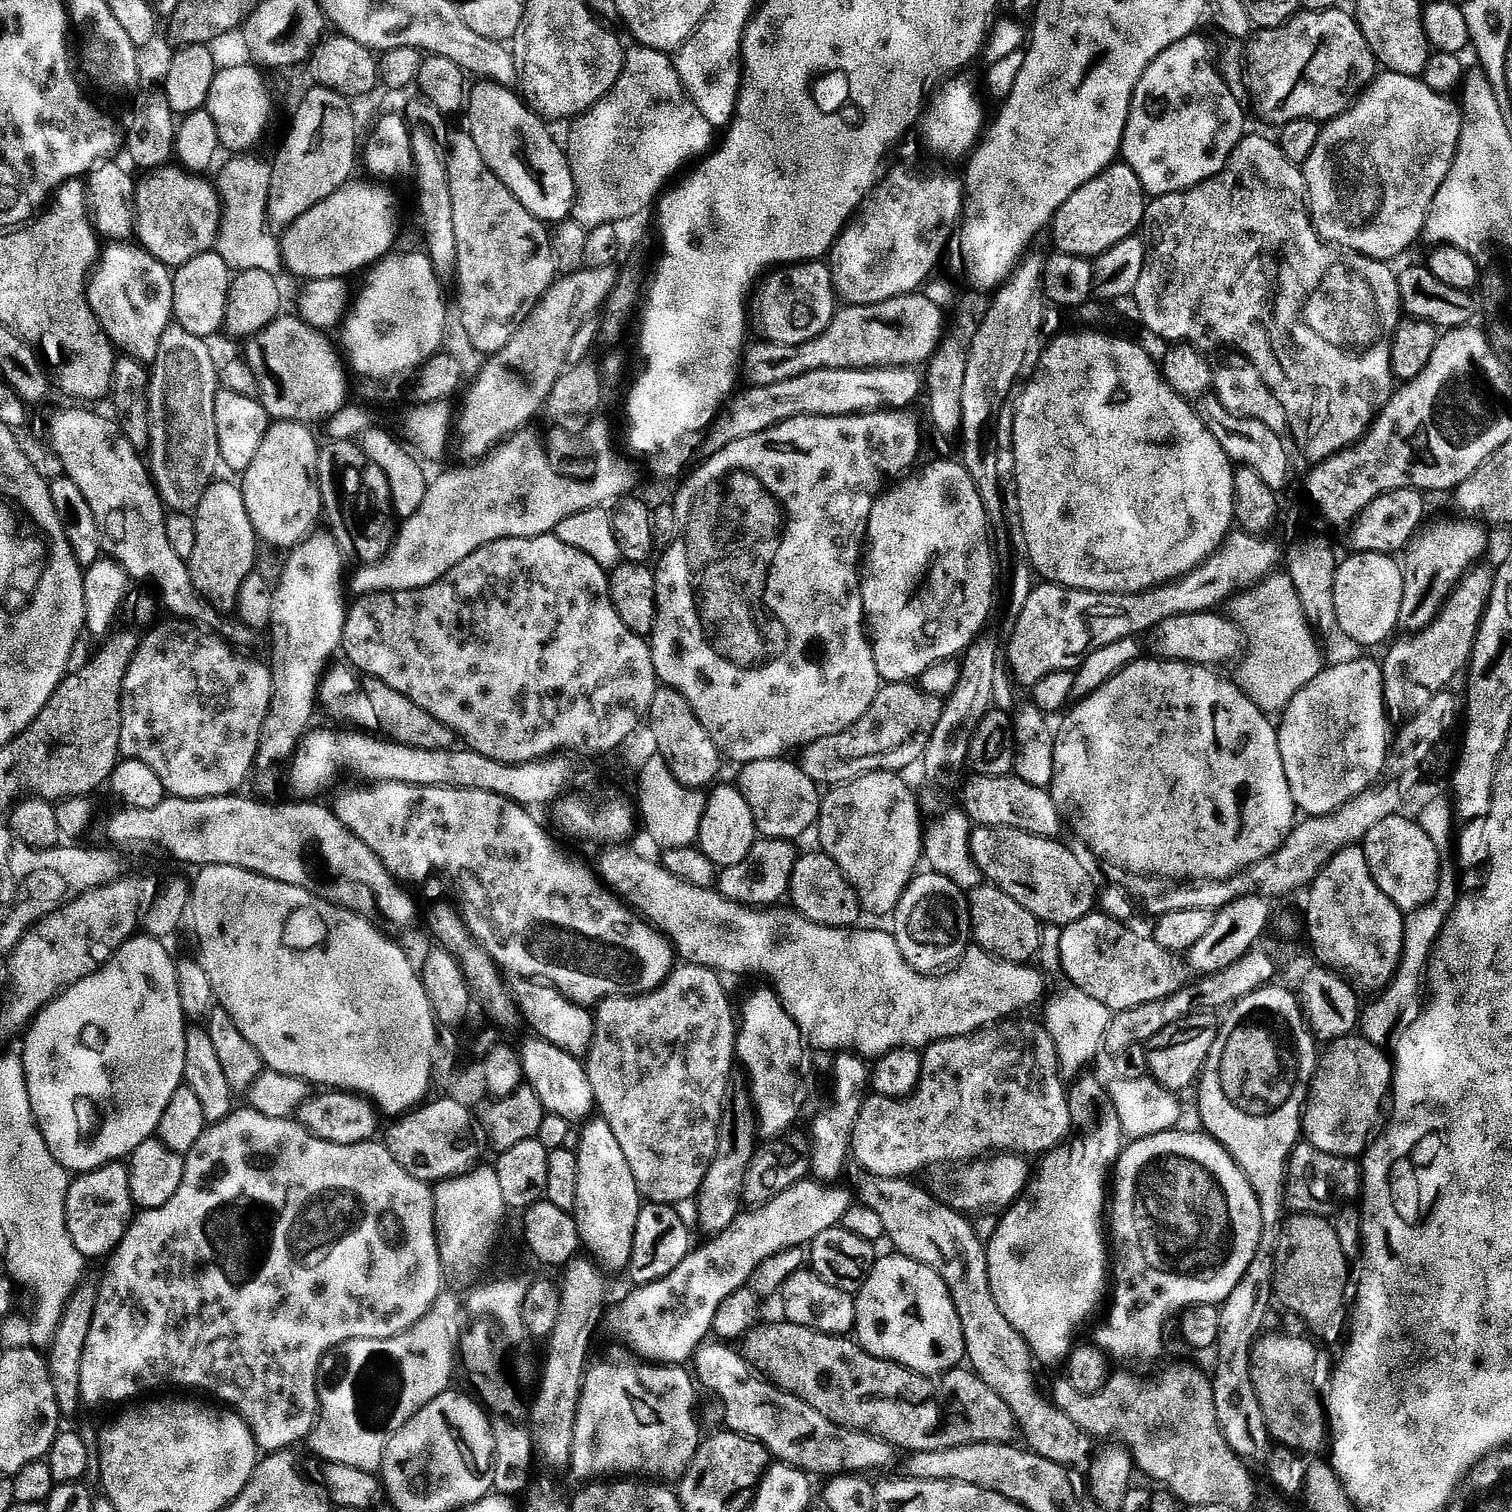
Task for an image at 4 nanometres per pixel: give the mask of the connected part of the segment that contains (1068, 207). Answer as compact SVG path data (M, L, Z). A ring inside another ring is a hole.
M1131 170L1107 173L1108 184L1093 182L1082 186L1060 207L1054 217L1054 229L1060 235L1060 248L1074 250L1075 255L1095 258L1133 235L1135 224L1146 220L1146 196Z

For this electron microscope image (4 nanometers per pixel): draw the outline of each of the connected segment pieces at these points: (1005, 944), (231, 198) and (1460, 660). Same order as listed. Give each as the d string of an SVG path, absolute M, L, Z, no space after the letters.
M980 882L973 892L967 893L968 909L972 919L972 940L980 943L979 947L985 952L1002 960L1013 962L1028 962L1040 948L1040 931L1042 925L1026 906L1014 902L1010 894L996 887L991 882Z
M244 154L233 155L236 157L226 161L220 172L218 200L222 205L222 215L218 220L214 251L223 258L229 269L256 270L264 260L264 248L260 245L260 239L264 236L264 224L269 223L268 195L272 165L267 159L264 161L256 156L240 155Z
M1491 567L1475 568L1459 577L1458 583L1427 624L1413 631L1413 636L1402 637L1389 650L1388 657L1382 660L1384 695L1393 705L1408 699L1423 702L1443 692L1460 671L1461 675L1469 667L1476 635L1484 621L1484 612L1488 609L1488 599L1492 597L1492 587L1496 581Z

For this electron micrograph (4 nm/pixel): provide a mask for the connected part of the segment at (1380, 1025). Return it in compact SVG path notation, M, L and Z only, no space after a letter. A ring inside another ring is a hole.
M1445 879L1441 883L1439 894L1427 907L1409 915L1404 922L1404 949L1399 955L1398 967L1391 977L1388 989L1373 1002L1365 1007L1362 1012L1362 1036L1375 1046L1384 1046L1384 1043L1392 1036L1396 1023L1403 1012L1408 1012L1416 1004L1420 996L1420 983L1426 980L1426 973L1434 953L1434 949L1440 936L1444 933L1444 926L1448 923L1453 913L1456 902L1456 884L1452 880ZM1364 1028L1364 1030L1363 1030Z

